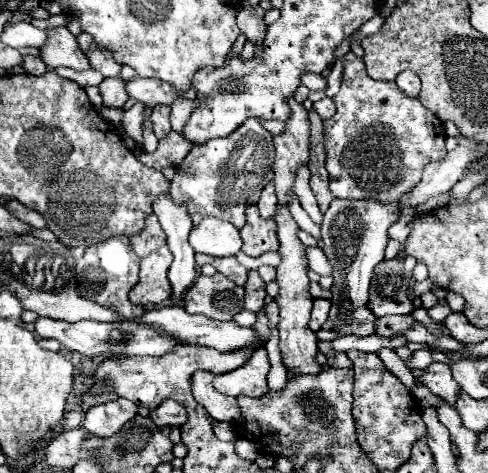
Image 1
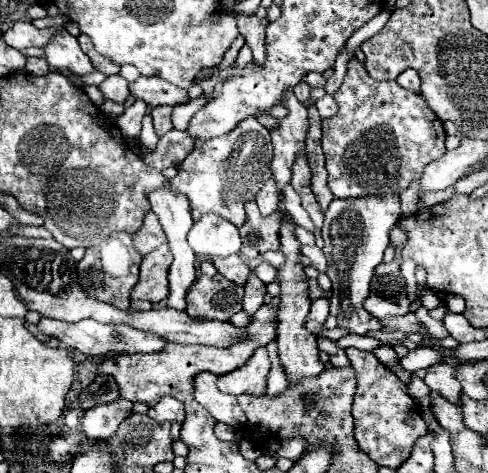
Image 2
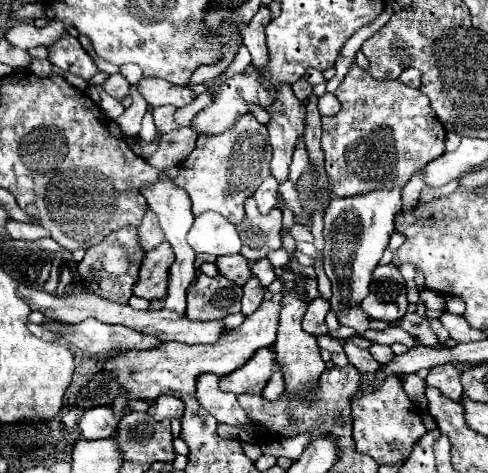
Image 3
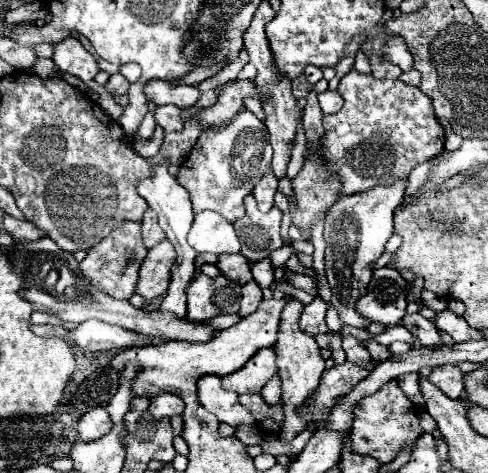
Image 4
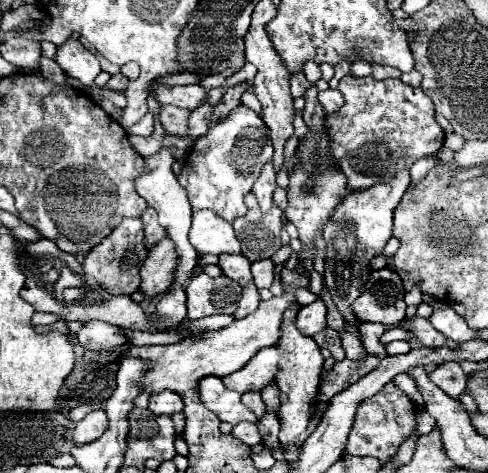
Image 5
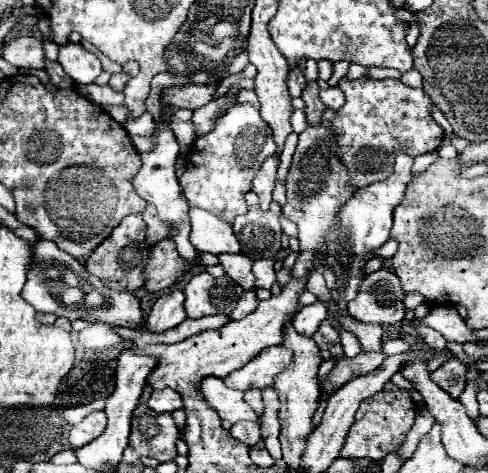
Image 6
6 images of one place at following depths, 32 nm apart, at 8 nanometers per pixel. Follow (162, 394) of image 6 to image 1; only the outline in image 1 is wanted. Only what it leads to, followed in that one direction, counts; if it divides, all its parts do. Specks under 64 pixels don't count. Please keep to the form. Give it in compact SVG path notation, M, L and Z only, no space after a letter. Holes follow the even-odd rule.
M164 400L156 410L150 412L150 418L154 424L164 430L164 428L180 428L186 422L186 410L182 404L174 400Z

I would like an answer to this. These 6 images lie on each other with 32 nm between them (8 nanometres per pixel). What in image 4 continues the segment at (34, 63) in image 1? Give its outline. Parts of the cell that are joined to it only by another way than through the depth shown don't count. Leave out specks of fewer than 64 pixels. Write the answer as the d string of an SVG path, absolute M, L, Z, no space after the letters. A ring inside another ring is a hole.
M38 58L36 60L36 68L32 68L34 74L38 74L40 78L54 78L54 76L60 76L58 74L58 68L52 60L46 60L46 58Z

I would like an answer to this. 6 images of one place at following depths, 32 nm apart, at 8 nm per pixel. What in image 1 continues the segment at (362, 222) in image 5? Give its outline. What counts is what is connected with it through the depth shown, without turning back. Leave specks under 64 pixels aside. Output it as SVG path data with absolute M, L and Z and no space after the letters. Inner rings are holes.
M334 198L322 220L322 240L324 254L334 268L332 286L332 308L330 320L334 322L334 332L340 336L374 334L376 316L368 312L368 286L374 266L384 258L384 248L388 242L388 228L398 220L396 204L380 204L372 200L338 200Z

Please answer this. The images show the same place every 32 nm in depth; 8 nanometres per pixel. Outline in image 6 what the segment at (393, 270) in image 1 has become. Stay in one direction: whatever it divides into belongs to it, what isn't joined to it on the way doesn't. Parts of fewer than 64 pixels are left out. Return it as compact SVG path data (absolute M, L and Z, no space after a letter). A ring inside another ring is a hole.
M382 268L364 278L356 300L348 304L348 312L360 322L390 326L404 320L406 306L402 300L400 280L392 270Z

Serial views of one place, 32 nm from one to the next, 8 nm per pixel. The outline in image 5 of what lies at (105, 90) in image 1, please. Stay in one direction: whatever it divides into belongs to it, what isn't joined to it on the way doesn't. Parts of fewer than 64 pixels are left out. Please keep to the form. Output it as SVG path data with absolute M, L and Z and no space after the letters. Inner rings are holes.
M114 74L114 76L108 80L106 88L108 88L108 90L114 90L114 92L126 92L126 88L128 88L128 78L122 76L122 74Z

